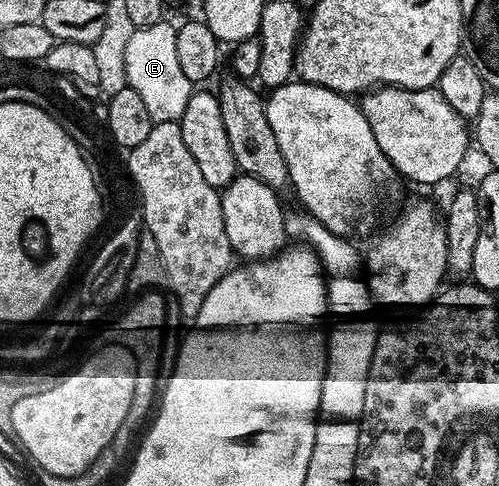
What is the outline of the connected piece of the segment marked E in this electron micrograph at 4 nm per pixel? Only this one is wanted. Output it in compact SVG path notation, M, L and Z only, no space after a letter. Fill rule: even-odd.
M162 19L154 26L146 26L129 31L128 41L124 44L124 76L127 87L142 94L146 110L154 122L162 120L179 121L186 110L186 102L192 96L194 86L182 74L182 65L178 62L178 50L174 46L176 28Z

